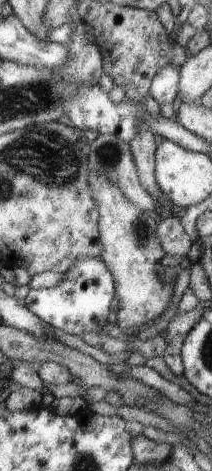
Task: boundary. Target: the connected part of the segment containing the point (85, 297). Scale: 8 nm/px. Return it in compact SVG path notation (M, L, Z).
M77 257L65 269L65 281L49 288L30 289L24 304L41 321L70 335L97 332L108 323L111 302L115 299L113 276L99 257Z

